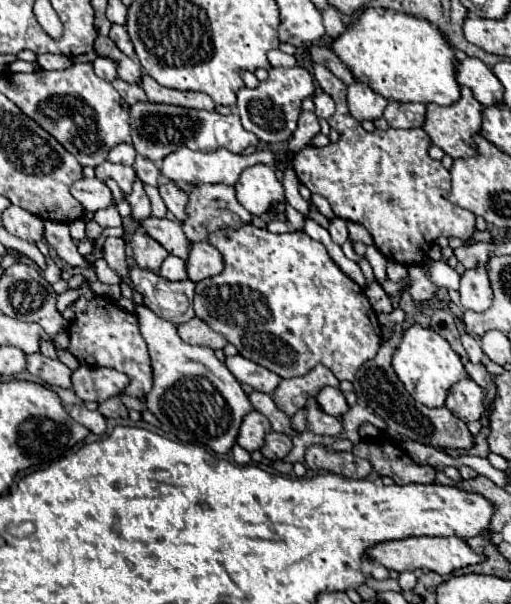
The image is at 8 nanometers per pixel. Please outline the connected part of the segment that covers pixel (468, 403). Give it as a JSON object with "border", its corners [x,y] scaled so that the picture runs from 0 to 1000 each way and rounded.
{"border":[[[906,627],[879,644],[871,671],[902,697],[933,697],[945,687],[945,644],[930,631]]]}

